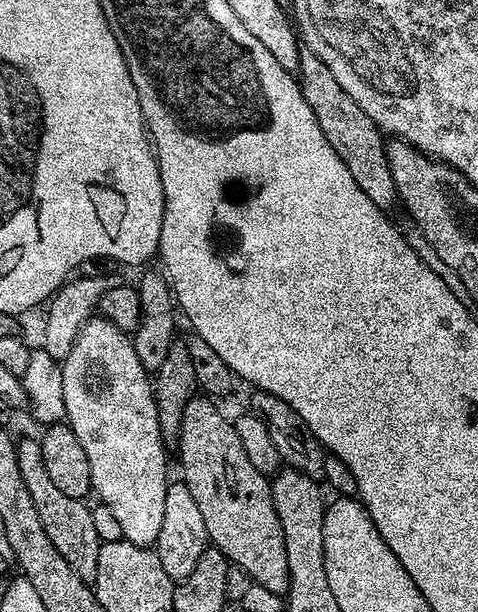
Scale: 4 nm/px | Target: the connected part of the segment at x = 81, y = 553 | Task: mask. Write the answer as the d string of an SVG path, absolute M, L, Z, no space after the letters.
M37 439L20 440L16 446L18 470L22 470L22 482L26 482L26 490L30 490L30 498L34 498L34 510L38 510L38 518L42 518L42 530L50 534L50 542L58 549L58 554L66 558L70 570L82 578L89 586L95 585L98 574L98 550L101 540L98 530L94 530L94 518L91 507L84 500L66 498L58 486L54 486L42 462L42 452Z

